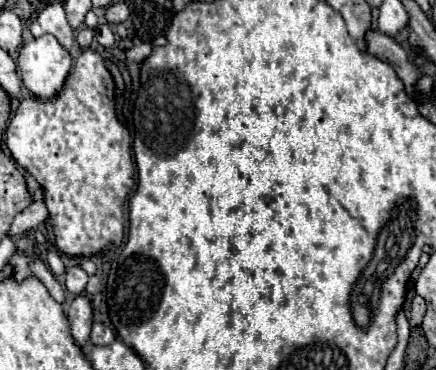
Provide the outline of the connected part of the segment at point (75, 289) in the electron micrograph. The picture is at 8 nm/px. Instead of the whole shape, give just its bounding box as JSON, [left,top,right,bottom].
[64,266,88,294]

